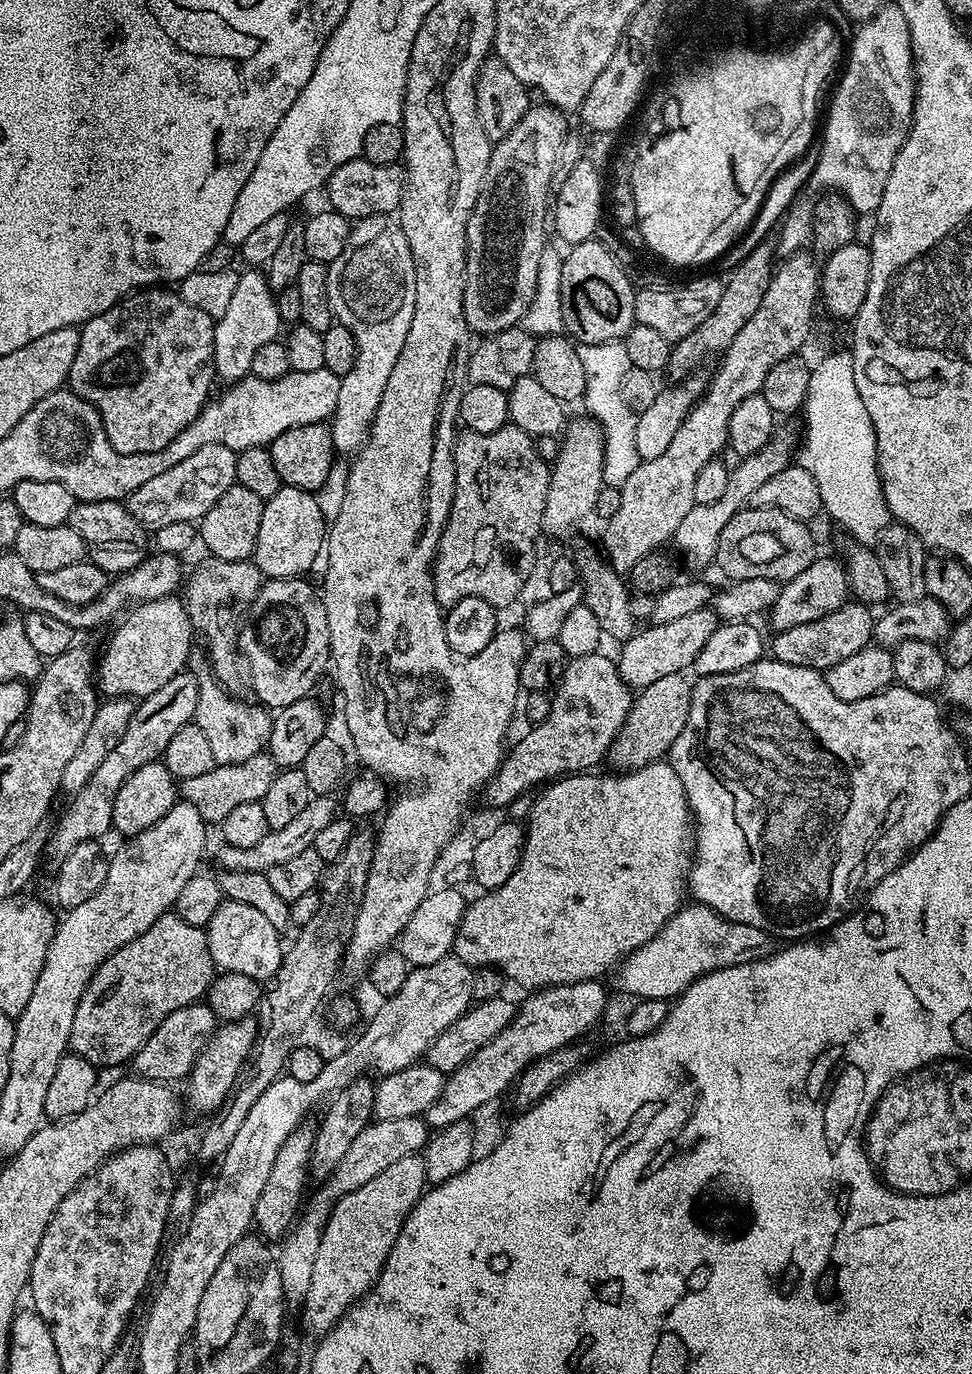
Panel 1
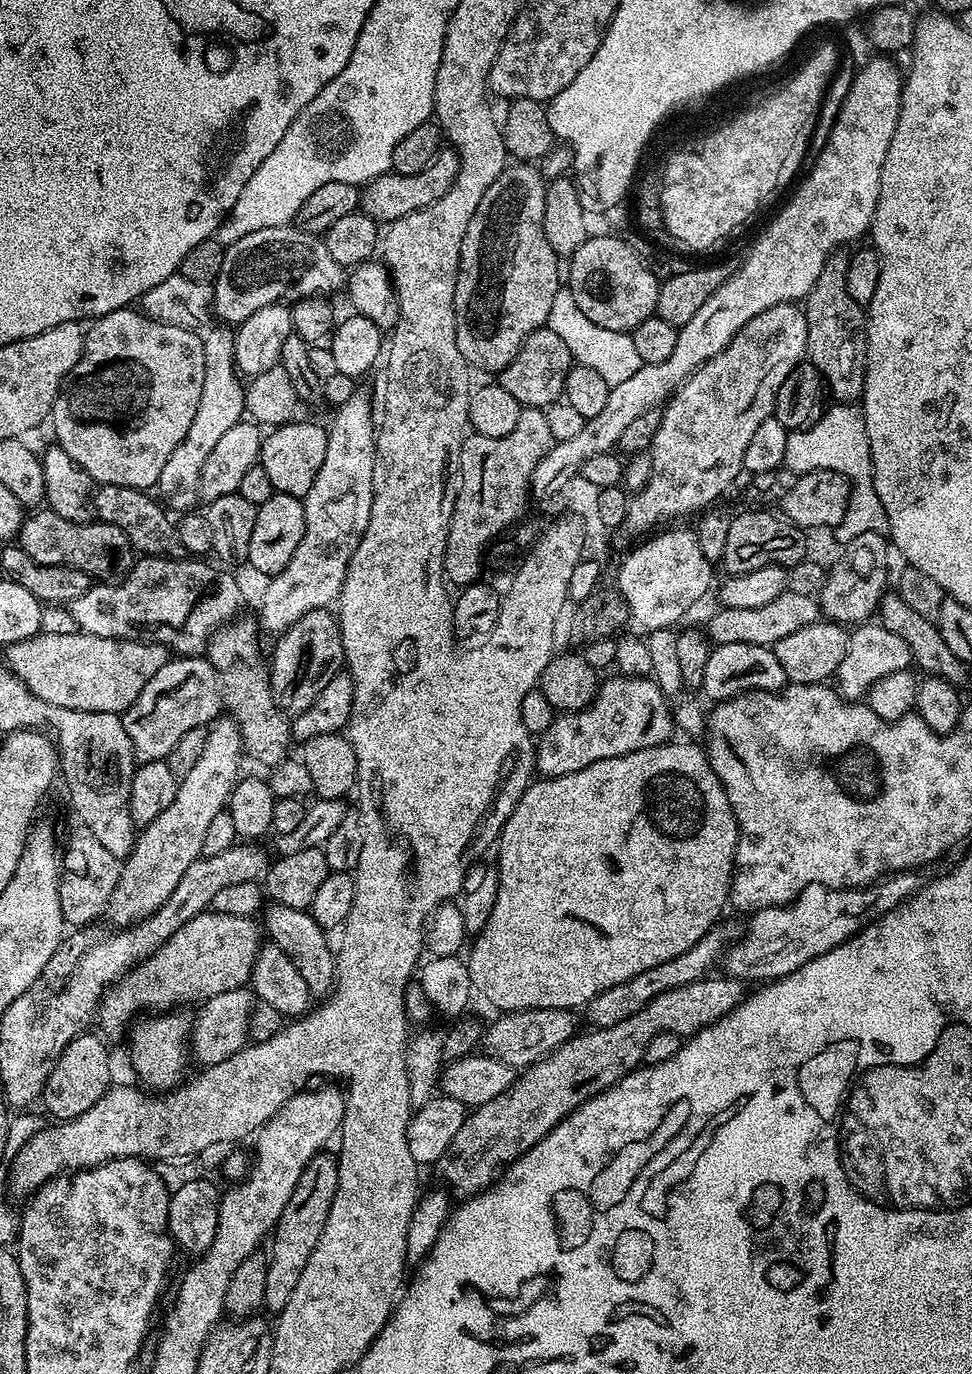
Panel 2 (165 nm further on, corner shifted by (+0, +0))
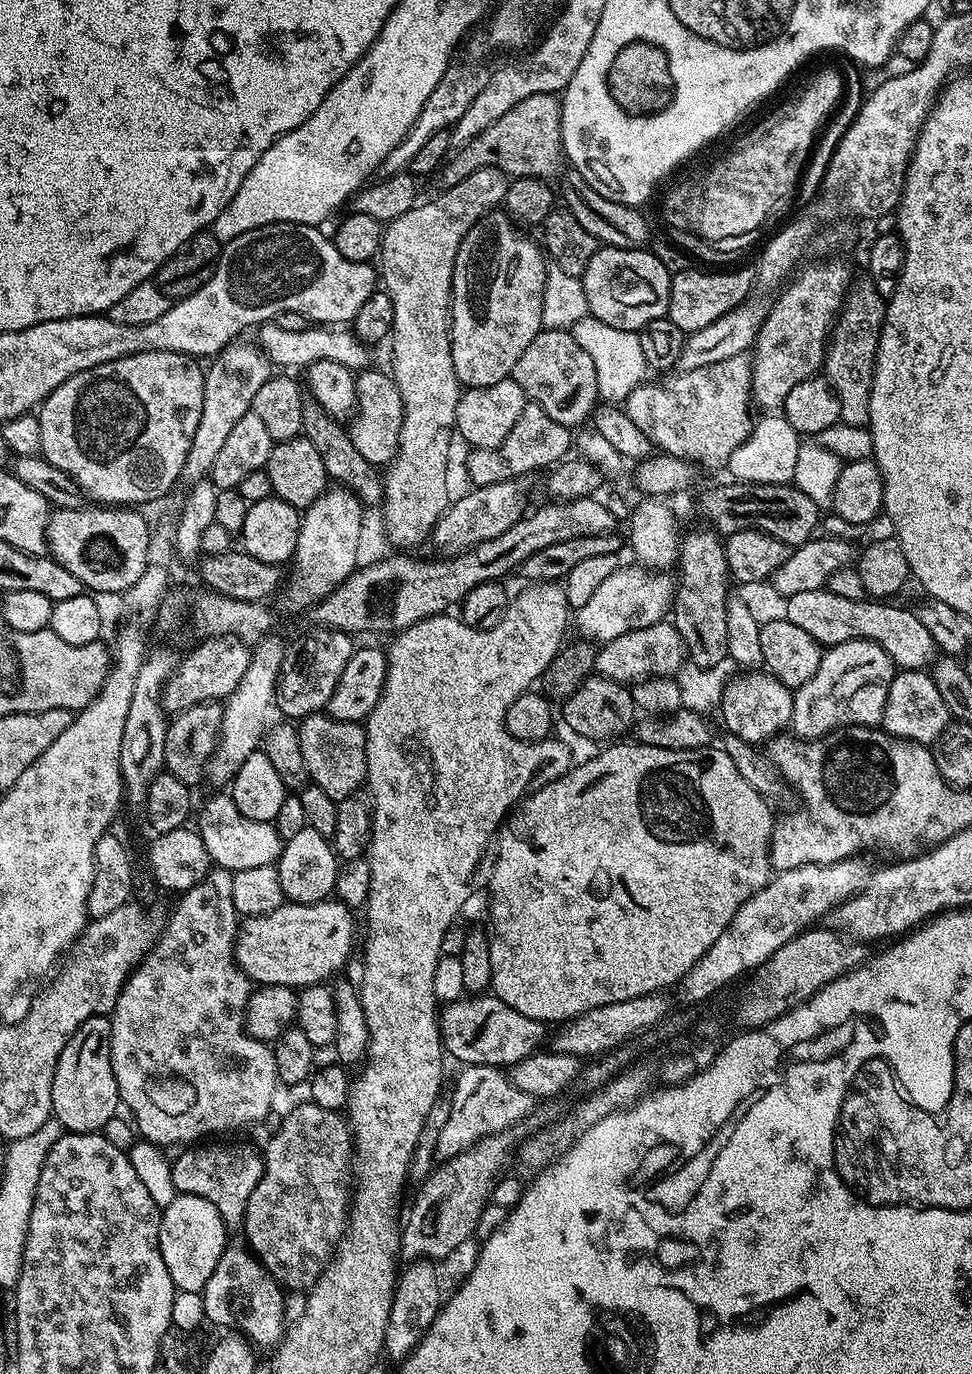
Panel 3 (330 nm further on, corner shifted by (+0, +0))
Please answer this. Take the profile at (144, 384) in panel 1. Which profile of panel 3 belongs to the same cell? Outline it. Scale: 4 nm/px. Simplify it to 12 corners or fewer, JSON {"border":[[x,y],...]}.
{"border":[[131,352],[38,409],[40,455],[104,506],[180,480],[203,367]]}

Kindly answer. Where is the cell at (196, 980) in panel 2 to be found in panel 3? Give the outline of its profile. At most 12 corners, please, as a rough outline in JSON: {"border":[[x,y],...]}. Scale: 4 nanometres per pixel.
{"border":[[335,898],[282,903],[237,927],[257,985],[331,981],[356,944]]}

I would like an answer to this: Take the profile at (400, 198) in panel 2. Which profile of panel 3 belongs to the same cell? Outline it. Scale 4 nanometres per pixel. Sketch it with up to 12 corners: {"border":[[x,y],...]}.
{"border":[[561,97],[506,110],[439,169],[453,188],[496,168],[555,181],[566,164]]}

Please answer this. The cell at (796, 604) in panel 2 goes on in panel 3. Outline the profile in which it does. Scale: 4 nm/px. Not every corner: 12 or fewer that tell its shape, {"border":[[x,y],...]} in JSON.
{"border":[[830,594],[790,597],[822,646],[869,640],[897,669],[927,669],[934,638],[911,607]]}

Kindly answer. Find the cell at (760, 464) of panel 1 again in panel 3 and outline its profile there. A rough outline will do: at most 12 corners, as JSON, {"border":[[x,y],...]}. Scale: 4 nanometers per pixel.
{"border":[[621,566],[574,628],[597,645],[669,615],[667,571]]}

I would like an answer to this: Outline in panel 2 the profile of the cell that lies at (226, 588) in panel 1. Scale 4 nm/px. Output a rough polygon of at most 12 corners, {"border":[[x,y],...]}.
{"border":[[247,614],[208,640],[243,751],[289,759],[289,717],[272,697],[262,629]]}

